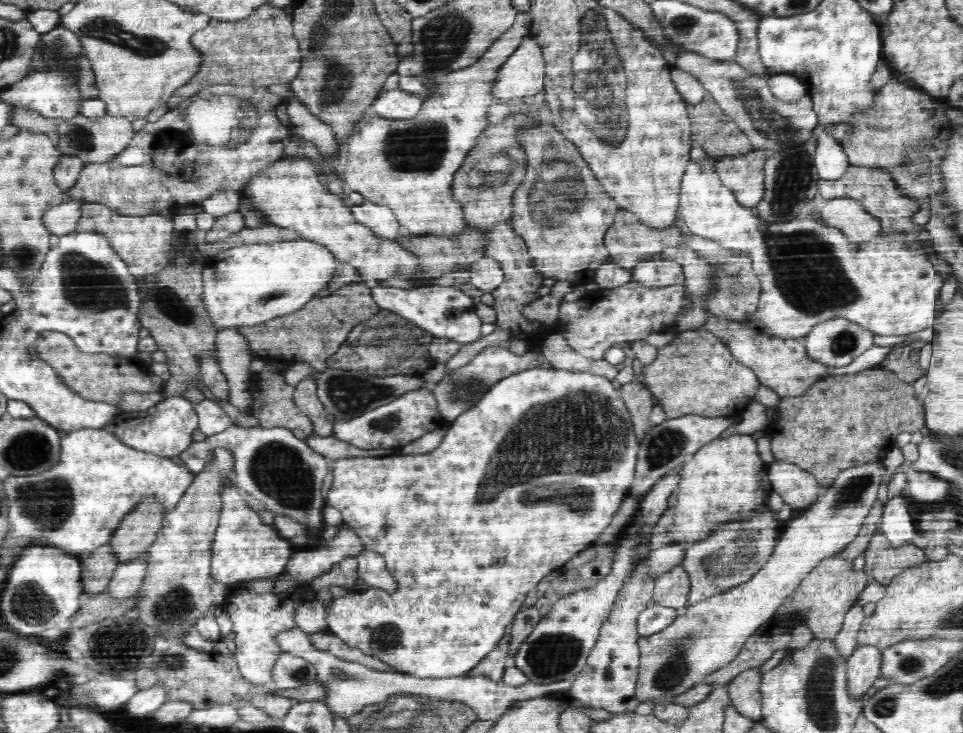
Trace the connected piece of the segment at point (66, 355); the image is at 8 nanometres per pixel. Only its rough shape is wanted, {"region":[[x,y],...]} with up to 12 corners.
{"region":[[43,330],[40,359],[85,400],[118,407],[120,394],[159,392],[135,357],[86,355]]}

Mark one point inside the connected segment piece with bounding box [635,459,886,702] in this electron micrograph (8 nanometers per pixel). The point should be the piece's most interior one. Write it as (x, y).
(705, 636)

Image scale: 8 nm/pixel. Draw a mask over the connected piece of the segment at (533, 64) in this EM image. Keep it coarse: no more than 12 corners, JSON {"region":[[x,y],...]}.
{"region":[[524,37],[495,72],[499,102],[538,94],[545,59]]}

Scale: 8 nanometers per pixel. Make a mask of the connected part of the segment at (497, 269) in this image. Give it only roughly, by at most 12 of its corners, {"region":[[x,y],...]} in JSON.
{"region":[[484,255],[470,265],[469,283],[488,294],[506,282],[501,263]]}

